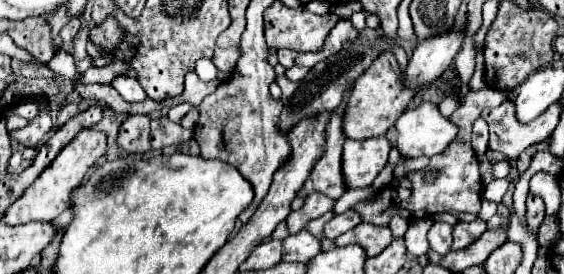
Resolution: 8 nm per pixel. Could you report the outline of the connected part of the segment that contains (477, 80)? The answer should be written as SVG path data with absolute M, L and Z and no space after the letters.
M483 50L477 54L477 66L475 66L475 74L471 78L469 88L471 90L479 90L481 86L485 86L485 80L483 80Z

